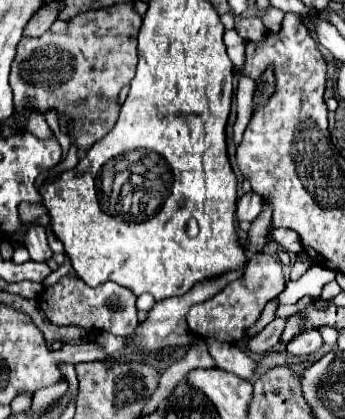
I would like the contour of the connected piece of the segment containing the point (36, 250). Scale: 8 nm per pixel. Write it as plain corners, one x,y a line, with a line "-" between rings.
30,221
30,227
26,227
26,231
20,233
20,235
22,235
24,247
28,249
32,261
46,261
46,259
52,257
52,251
50,251
48,241
46,241
44,227
40,227
36,221

